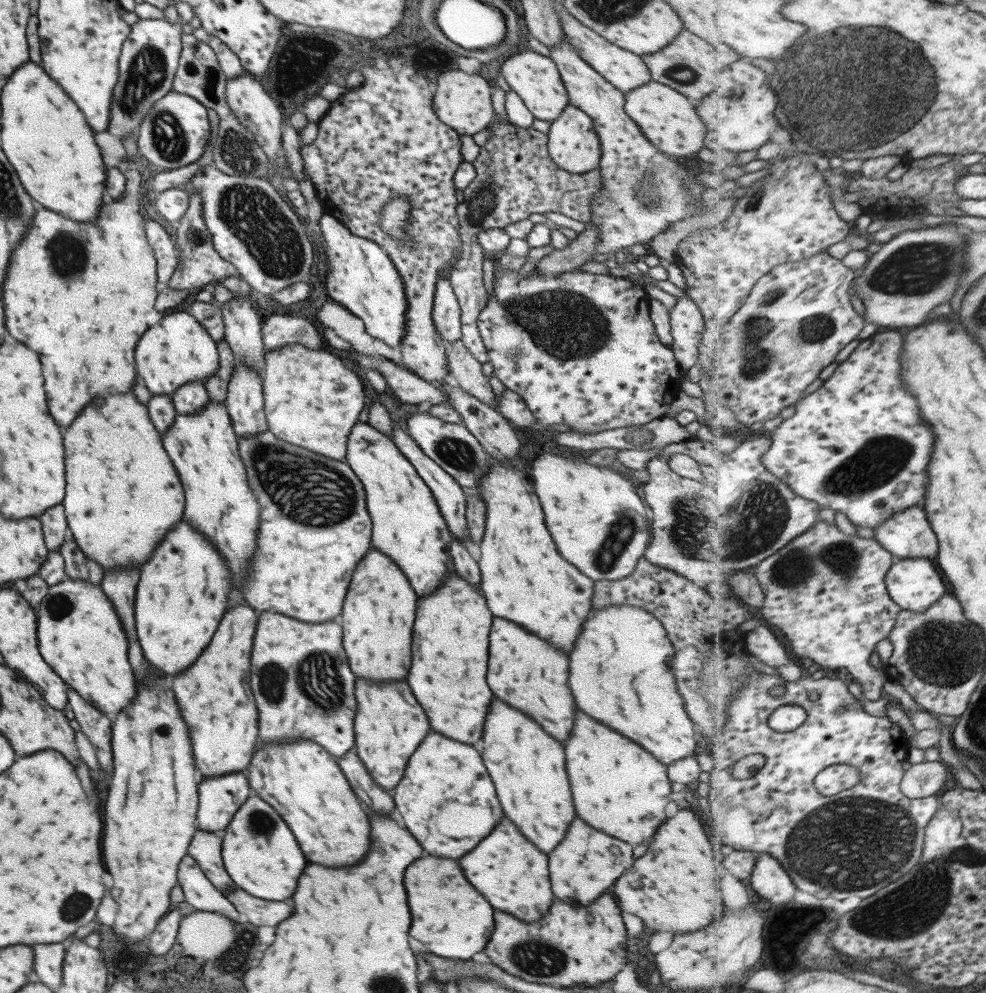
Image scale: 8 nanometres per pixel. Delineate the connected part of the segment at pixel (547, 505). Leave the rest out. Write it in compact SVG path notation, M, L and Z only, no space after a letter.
M541 454L532 462L532 468L530 471L530 477L532 478L533 492L535 496L539 498L539 504L541 504L541 510L543 510L543 520L545 520L545 526L551 534L552 541L557 546L557 552L573 566L577 566L577 570L581 571L581 574L585 574L587 578L591 578L593 581L616 581L620 578L627 577L631 574L631 571L637 564L637 559L643 556L643 549L647 547L650 539L650 520L645 518L645 506L641 502L641 498L637 496L634 491L633 484L629 478L625 478L623 474L614 472L609 467L601 468L592 466L588 463L579 462L578 458L559 458L559 456L551 456L551 454Z

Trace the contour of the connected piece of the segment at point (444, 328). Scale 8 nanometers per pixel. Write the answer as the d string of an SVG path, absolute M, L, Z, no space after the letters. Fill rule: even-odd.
M439 278L434 289L431 320L433 320L433 326L439 334L439 338L445 342L445 345L451 344L461 338L460 306L448 280Z

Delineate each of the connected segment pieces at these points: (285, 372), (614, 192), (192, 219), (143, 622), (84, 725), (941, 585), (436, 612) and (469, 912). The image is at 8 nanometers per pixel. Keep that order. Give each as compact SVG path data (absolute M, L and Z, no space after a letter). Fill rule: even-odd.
M289 344L264 354L261 374L263 410L267 428L275 438L307 448L315 454L333 461L345 462L345 446L351 426L357 422L357 415L365 408L365 394L359 378L343 366L339 357L321 349L309 350L301 344Z
M563 36L563 42L559 42L557 46L551 46L549 48L550 51L550 60L555 64L557 71L561 77L561 82L565 87L565 90L568 94L568 104L571 106L575 106L575 108L579 108L581 112L587 114L589 118L591 118L593 122L593 131L597 136L599 142L599 148L601 148L601 156L599 157L599 176L601 176L601 187L599 187L599 191L595 191L595 197L591 199L591 203L589 203L589 212L591 212L591 220L590 224L595 224L595 228L597 228L597 232L599 232L599 241L595 243L595 247L593 247L593 252L595 254L615 254L615 252L619 252L619 250L624 251L627 246L631 246L632 244L642 244L644 246L648 246L651 238L653 236L657 236L657 234L661 234L665 228L669 228L669 224L673 224L673 222L677 222L681 218L690 219L694 224L702 223L706 221L706 213L704 212L704 220L702 220L702 215L700 214L700 210L698 212L694 212L695 208L700 208L699 206L699 195L693 194L692 190L698 190L696 184L687 182L686 172L680 170L679 167L675 165L674 158L670 155L666 155L665 153L659 151L653 143L649 142L649 139L643 137L643 134L640 132L640 128L637 127L637 123L633 122L633 119L629 118L629 115L625 113L623 104L624 104L624 94L617 90L612 84L609 84L603 77L601 77L595 70L592 70L585 62L582 62L577 54L572 50L571 44L565 40L565 36Z
M188 194L188 207L175 227L176 240L174 246L177 264L175 270L173 270L173 275L166 283L167 287L194 292L201 289L202 286L211 284L211 282L219 283L225 278L239 277L237 269L215 252L215 248L211 244L211 236L209 236L205 222L201 218L201 200L199 200L197 194Z
M183 520L179 526L175 526L173 532L165 534L165 542L161 542L161 548L153 552L153 558L143 562L139 567L138 582L134 595L134 626L137 632L139 646L143 650L143 656L153 668L157 668L163 674L179 674L185 668L189 668L201 650L209 644L221 616L223 608L227 606L227 592L231 587L231 574L215 550L211 542L205 540L195 528L187 525Z
M69 688L69 692L67 692L67 700L69 706L71 706L70 716L74 717L77 724L79 724L79 730L92 744L99 768L111 773L111 718L103 714L101 710L93 708L89 702L85 702L73 688Z
M929 558L895 559L892 569L887 574L889 594L892 600L902 609L923 614L935 606L951 590L944 574L939 570L936 561Z
M453 570L439 587L437 591L434 590L428 596L416 600L417 614L413 624L413 654L411 654L413 660L407 684L417 704L423 708L433 732L461 744L475 744L481 738L485 714L491 700L491 692L485 684L485 664L487 664L488 634L493 616L479 589L473 589L471 584L461 580L461 576Z
M423 856L403 878L407 890L407 906L411 914L409 936L419 940L427 952L440 958L457 958L467 961L473 954L481 952L489 934L493 932L493 910L491 906L465 882L459 866L453 860Z

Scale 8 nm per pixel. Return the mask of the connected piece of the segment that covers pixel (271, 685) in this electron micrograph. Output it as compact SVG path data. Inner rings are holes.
M260 611L257 615L257 628L249 659L249 686L257 708L257 728L259 728L256 748L261 748L263 744L269 742L287 744L293 740L311 740L322 746L333 758L341 758L349 748L353 748L353 716L357 708L353 698L355 678L347 668L345 654L341 648L341 626L335 624L335 620L307 624L295 618L267 611Z

